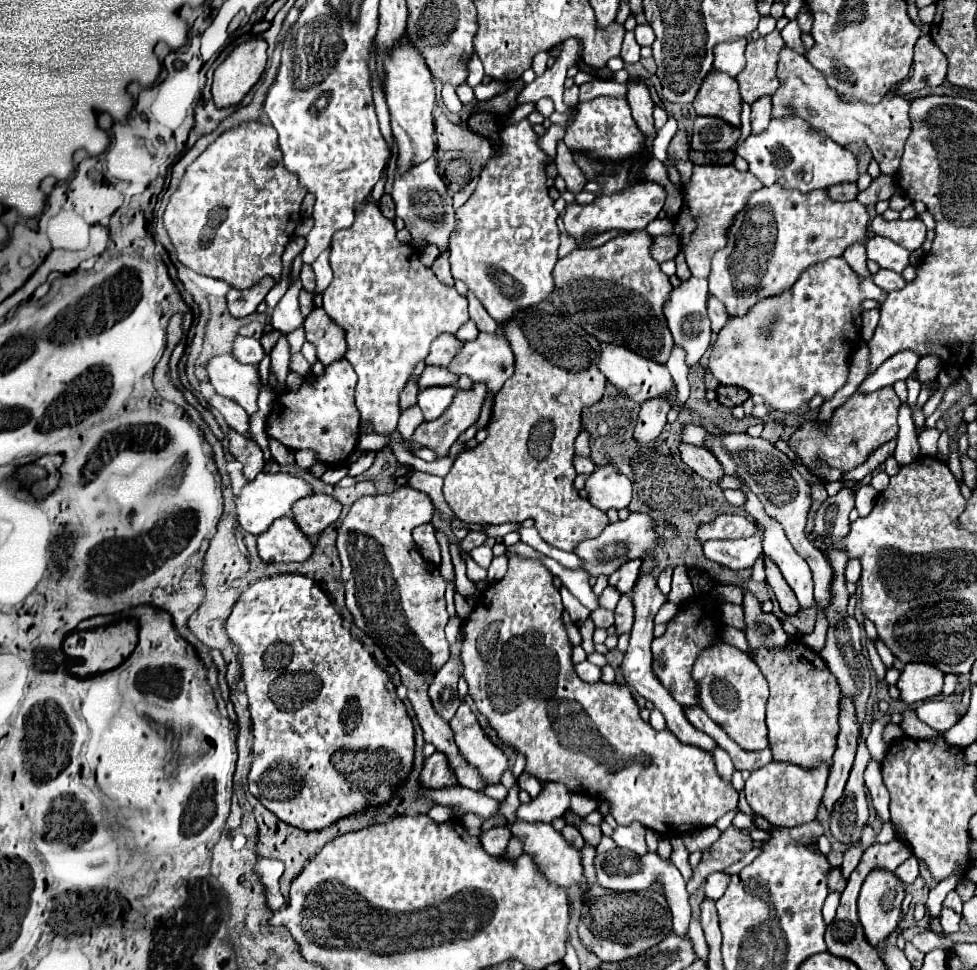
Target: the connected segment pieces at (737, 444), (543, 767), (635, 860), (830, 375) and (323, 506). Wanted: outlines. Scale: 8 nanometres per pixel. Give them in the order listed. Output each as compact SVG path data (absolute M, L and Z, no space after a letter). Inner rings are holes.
M725 434L721 438L721 444L729 452L729 456L733 458L733 462L737 466L737 472L739 472L739 476L741 476L741 480L745 484L747 484L747 462L751 462L751 492L761 500L765 512L769 516L773 516L785 528L785 534L787 534L789 542L793 544L797 554L805 558L805 562L807 562L811 572L813 572L815 602L817 602L817 622L815 622L813 634L803 636L801 642L811 646L811 650L821 652L821 648L825 646L825 638L827 638L825 608L831 602L833 568L827 564L825 555L815 546L811 546L811 542L805 538L805 518L807 518L807 512L809 512L809 506L811 506L811 486L801 478L801 474L797 472L795 464L781 450L777 450L773 442L769 442L765 438L751 438L749 434Z
M511 556L509 558L509 570L507 574L489 584L487 590L477 598L477 604L473 608L473 612L469 614L469 618L465 620L463 626L463 644L461 644L461 662L465 666L463 670L463 678L469 684L469 696L475 700L477 710L489 720L489 724L497 730L499 738L507 744L511 744L517 752L527 756L527 766L525 772L537 776L543 784L545 782L563 782L571 792L583 792L601 800L611 802L611 814L617 820L617 824L631 824L633 820L641 822L645 828L651 828L655 832L659 832L661 836L673 838L673 836L683 836L685 832L697 830L697 828L705 828L705 826L713 826L721 816L725 816L729 810L733 810L737 806L739 794L735 792L735 788L727 782L723 782L719 778L719 774L715 772L715 762L713 756L707 750L701 750L697 746L687 746L681 744L673 732L669 730L655 730L649 722L643 722L639 716L639 706L633 700L631 692L627 686L621 684L605 684L602 680L595 684L587 684L583 682L577 674L575 674L575 666L571 662L571 654L573 654L573 646L569 642L567 636L567 628L565 622L561 618L563 614L563 604L561 604L561 596L559 590L553 584L553 574L537 560L525 560L525 558L517 558Z
M611 850L605 854L595 856L595 868L597 868L597 882L599 886L615 892L639 892L649 888L653 882L659 882L663 886L663 894L667 898L667 904L673 912L673 932L679 936L687 936L687 924L691 920L691 908L689 908L689 892L685 888L685 880L677 866L669 860L663 860L657 852L647 852L643 856L635 856L635 852L629 850Z
M831 258L807 268L799 280L781 294L759 300L745 316L733 316L725 328L717 334L717 342L711 348L709 370L719 384L745 388L749 394L763 396L771 410L795 412L801 404L821 394L829 400L839 388L845 386L849 376L851 356L861 340L861 314L863 302L875 298L885 300L885 292L873 282L873 274L859 276L843 258Z
M315 494L297 500L293 508L293 518L297 526L311 538L321 534L329 524L333 524L341 514L341 504L333 496Z

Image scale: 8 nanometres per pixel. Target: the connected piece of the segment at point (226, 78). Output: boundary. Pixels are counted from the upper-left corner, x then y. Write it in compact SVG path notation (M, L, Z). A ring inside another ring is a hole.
M249 40L237 46L215 70L213 100L217 108L241 104L249 90L259 82L267 64L267 42Z

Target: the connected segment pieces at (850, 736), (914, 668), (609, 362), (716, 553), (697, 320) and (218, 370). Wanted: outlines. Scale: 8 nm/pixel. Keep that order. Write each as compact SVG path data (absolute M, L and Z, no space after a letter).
M841 700L841 714L839 714L839 740L837 740L837 750L833 754L833 766L831 766L831 774L827 780L827 788L825 788L825 796L823 796L823 806L831 812L835 802L839 800L839 796L843 794L851 764L853 764L853 756L855 756L855 748L857 748L857 738L859 738L859 728L857 722L853 718L853 704L849 700Z
M911 662L903 668L897 688L901 692L901 700L907 704L913 702L925 702L941 694L943 690L943 678L945 674L939 672L939 668L923 664L923 662Z
M601 344L601 360L599 360L599 370L605 374L605 378L619 388L619 392L623 392L625 396L629 396L635 402L645 402L649 398L655 398L659 394L669 394L671 392L671 406L675 406L677 410L681 410L681 406L675 400L675 392L673 392L673 380L671 374L667 370L665 364L659 364L655 360L647 360L623 346L611 346L611 344Z
M757 526L757 532L749 538L739 538L739 540L711 540L703 544L703 552L709 560L727 566L727 568L747 568L753 566L755 560L759 558L761 542L763 542L763 530Z
M691 276L689 280L681 282L681 286L671 292L669 302L665 304L665 318L667 318L669 330L673 334L675 344L685 348L689 366L693 366L701 360L701 356L705 354L705 350L711 342L711 326L709 326L709 320L707 320L707 300L709 300L707 278Z
M233 354L215 356L209 364L209 380L217 394L235 400L249 414L257 412L259 398L259 376L257 366L241 364Z

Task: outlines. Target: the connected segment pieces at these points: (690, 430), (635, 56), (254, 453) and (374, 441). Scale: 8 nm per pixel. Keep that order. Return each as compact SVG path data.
M689 424L683 428L683 442L685 444L693 444L693 446L701 446L705 450L709 450L707 446L707 430L703 426L697 426L697 424Z
M625 32L625 40L623 40L623 50L621 50L621 58L625 62L637 62L639 60L639 44L635 40L633 32Z
M235 430L229 432L229 452L237 454L235 458L245 466L243 474L247 476L247 480L255 480L255 476L265 466L265 458L263 458L261 448L253 440L239 436L239 432L235 432Z
M361 434L358 438L358 442L356 445L356 450L364 452L364 451L374 451L377 452L387 445L390 445L390 437L386 435L379 434Z

